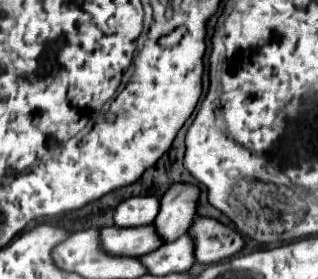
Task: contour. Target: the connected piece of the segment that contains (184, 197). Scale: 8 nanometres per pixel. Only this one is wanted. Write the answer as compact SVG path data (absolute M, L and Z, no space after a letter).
M174 184L160 200L160 212L154 228L164 244L180 238L196 214L198 188L190 184Z

